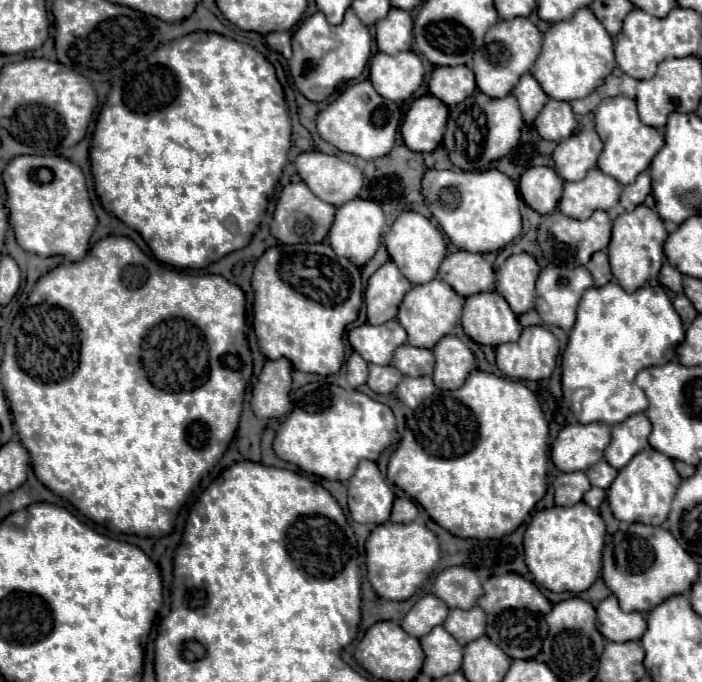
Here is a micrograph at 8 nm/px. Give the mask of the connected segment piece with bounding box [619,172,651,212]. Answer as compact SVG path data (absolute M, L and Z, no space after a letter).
M641 172L637 176L637 180L629 186L623 186L623 192L621 192L621 206L629 212L633 210L635 206L643 204L645 196L651 192L651 178L649 178L649 172Z

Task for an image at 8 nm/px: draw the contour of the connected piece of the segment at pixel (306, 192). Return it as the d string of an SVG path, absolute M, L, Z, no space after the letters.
M291 182L281 190L275 214L273 214L273 224L271 224L271 234L281 242L281 244L303 244L303 242L323 242L327 236L331 224L335 218L335 208L323 200L319 200L303 182Z

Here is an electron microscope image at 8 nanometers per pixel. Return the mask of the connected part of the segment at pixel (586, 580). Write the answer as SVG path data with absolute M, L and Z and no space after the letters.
M579 502L575 506L553 506L537 512L525 530L523 548L525 564L533 576L533 582L551 592L583 592L601 572L605 522L603 518Z

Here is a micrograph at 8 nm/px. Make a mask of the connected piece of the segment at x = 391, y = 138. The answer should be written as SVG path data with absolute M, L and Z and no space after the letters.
M369 80L349 86L335 102L331 102L317 116L317 132L323 140L339 148L341 152L349 152L361 156L365 160L373 160L389 154L395 144L395 134L399 126L401 114L395 102L379 96Z

